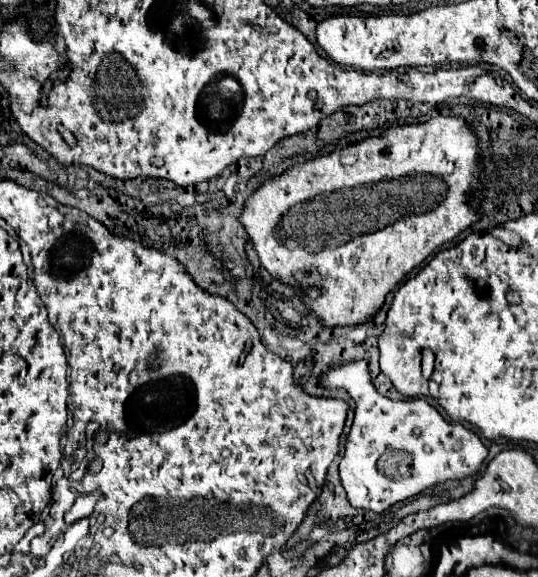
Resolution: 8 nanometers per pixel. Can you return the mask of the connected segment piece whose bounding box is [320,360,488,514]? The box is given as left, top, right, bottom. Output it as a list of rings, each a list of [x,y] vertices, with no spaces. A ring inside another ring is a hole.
[[[366,360],[330,368],[322,376],[320,386],[344,388],[356,402],[354,424],[340,462],[342,486],[354,508],[380,514],[396,502],[416,496],[438,482],[450,478],[460,480],[474,474],[488,454],[488,448],[472,430],[462,424],[446,422],[424,398],[400,402],[382,396],[370,380]]]

